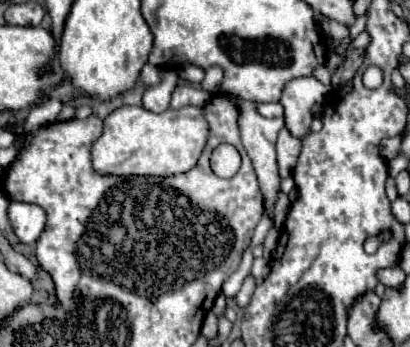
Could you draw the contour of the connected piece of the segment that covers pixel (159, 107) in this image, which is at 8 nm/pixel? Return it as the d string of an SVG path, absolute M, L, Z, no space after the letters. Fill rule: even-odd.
M164 71L162 81L158 85L146 89L146 93L142 97L142 107L148 111L154 111L154 113L166 111L170 105L170 97L176 87L176 81L178 81L176 71Z

